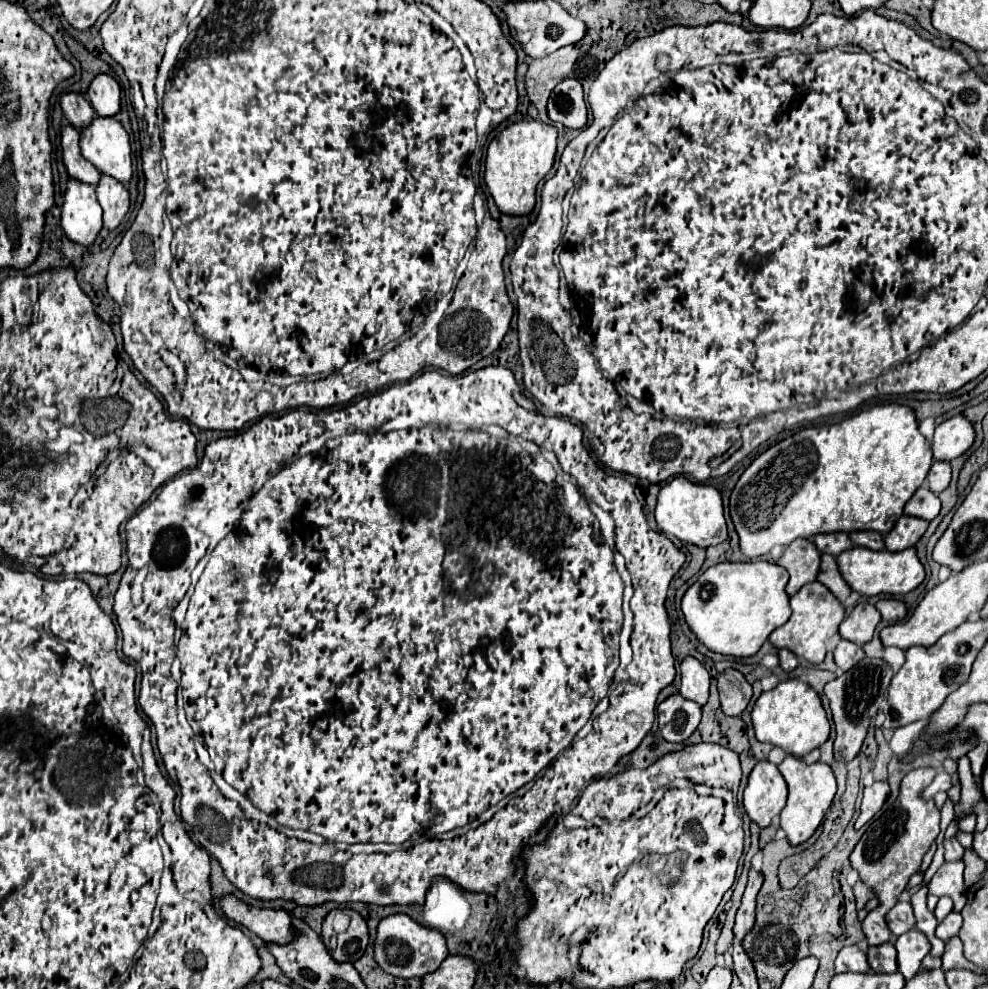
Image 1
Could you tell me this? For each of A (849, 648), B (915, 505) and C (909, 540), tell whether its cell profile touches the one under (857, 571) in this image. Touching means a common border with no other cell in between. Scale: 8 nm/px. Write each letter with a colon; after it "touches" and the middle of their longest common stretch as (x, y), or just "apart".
A: apart
B: apart
C: touches (898, 550)

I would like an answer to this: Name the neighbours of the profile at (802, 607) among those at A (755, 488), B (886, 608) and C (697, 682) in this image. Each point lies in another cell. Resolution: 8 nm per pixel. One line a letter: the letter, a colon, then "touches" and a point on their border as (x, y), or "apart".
A: apart
B: apart
C: apart

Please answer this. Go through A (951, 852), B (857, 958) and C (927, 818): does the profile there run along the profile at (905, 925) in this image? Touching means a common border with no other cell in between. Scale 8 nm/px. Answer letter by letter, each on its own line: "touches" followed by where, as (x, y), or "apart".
A: apart
B: apart
C: touches (886, 920)

